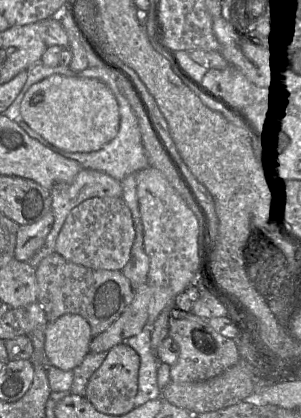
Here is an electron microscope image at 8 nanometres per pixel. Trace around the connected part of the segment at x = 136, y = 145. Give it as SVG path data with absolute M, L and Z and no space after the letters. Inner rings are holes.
M101 65L99 67L88 67L79 73L80 76L95 78L105 83L112 92L118 106L119 128L116 136L102 148L93 152L68 152L51 145L51 150L58 153L71 161L76 161L83 169L91 169L102 172L113 178L125 176L134 167L146 167L147 164L145 151L141 141L141 133L138 126L137 118L133 113L132 107L124 95L120 92L115 74L105 69Z

